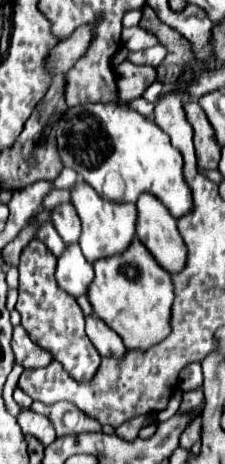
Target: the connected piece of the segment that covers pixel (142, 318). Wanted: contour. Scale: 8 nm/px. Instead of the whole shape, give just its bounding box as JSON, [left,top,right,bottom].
[87,240,173,350]

